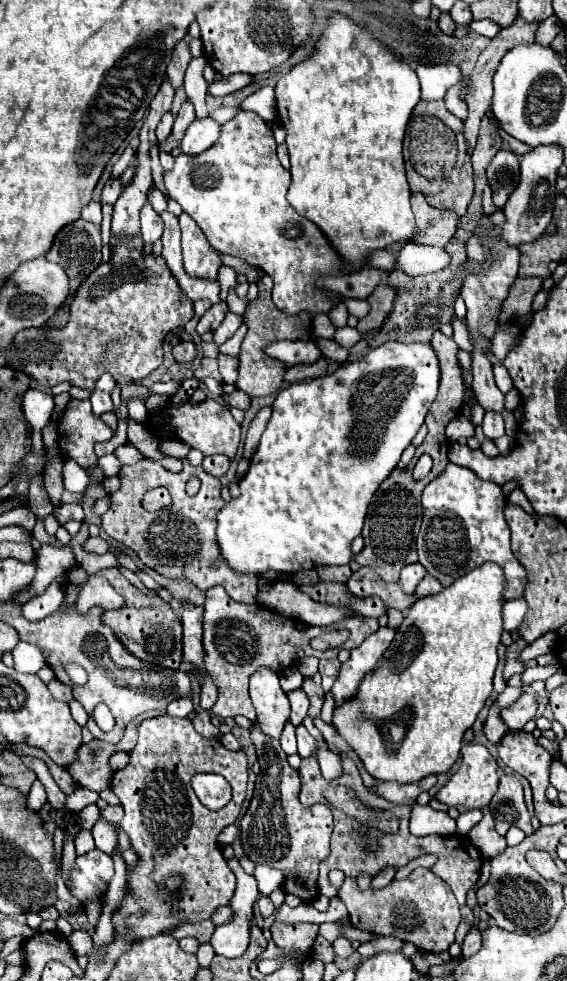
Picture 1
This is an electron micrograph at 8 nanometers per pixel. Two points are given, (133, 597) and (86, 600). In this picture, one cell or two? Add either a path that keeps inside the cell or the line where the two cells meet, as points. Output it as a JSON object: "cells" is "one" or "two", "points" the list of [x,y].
{"cells":"two","points":[[98,574],[102,578],[105,578],[124,597],[124,605],[120,609],[103,611]]}

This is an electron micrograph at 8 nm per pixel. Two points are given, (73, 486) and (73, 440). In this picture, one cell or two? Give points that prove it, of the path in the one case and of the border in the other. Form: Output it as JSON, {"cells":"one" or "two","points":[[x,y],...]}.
{"cells":"two","points":[[65,459],[73,460],[74,462],[77,462],[82,468],[88,470]]}

